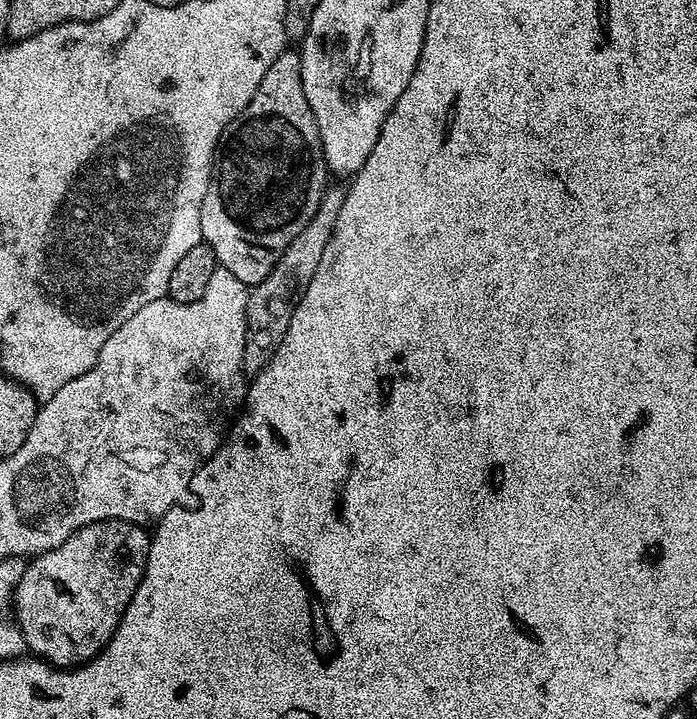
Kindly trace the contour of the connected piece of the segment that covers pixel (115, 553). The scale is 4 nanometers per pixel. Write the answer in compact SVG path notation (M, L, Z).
M103 520L82 526L62 546L31 557L20 572L14 593L14 619L20 625L27 651L56 668L76 668L101 652L114 634L148 561L150 536L139 524Z

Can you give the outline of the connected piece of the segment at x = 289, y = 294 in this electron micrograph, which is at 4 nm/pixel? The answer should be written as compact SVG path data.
M329 187L324 193L314 218L310 218L310 222L306 222L302 234L298 234L298 238L294 238L294 242L290 242L290 246L286 246L286 250L278 258L274 270L270 270L270 274L266 274L266 278L262 278L262 282L251 285L246 302L246 346L242 354L245 377L257 376L266 366L266 362L270 362L270 358L274 358L274 350L278 350L278 346L286 334L286 326L290 326L290 318L294 318L294 310L298 306L306 286L310 286L310 278L314 278L314 270L318 270L318 262L322 262L322 253L326 250L326 242L330 242L334 222L338 222L338 210L342 210L344 194L343 187Z

